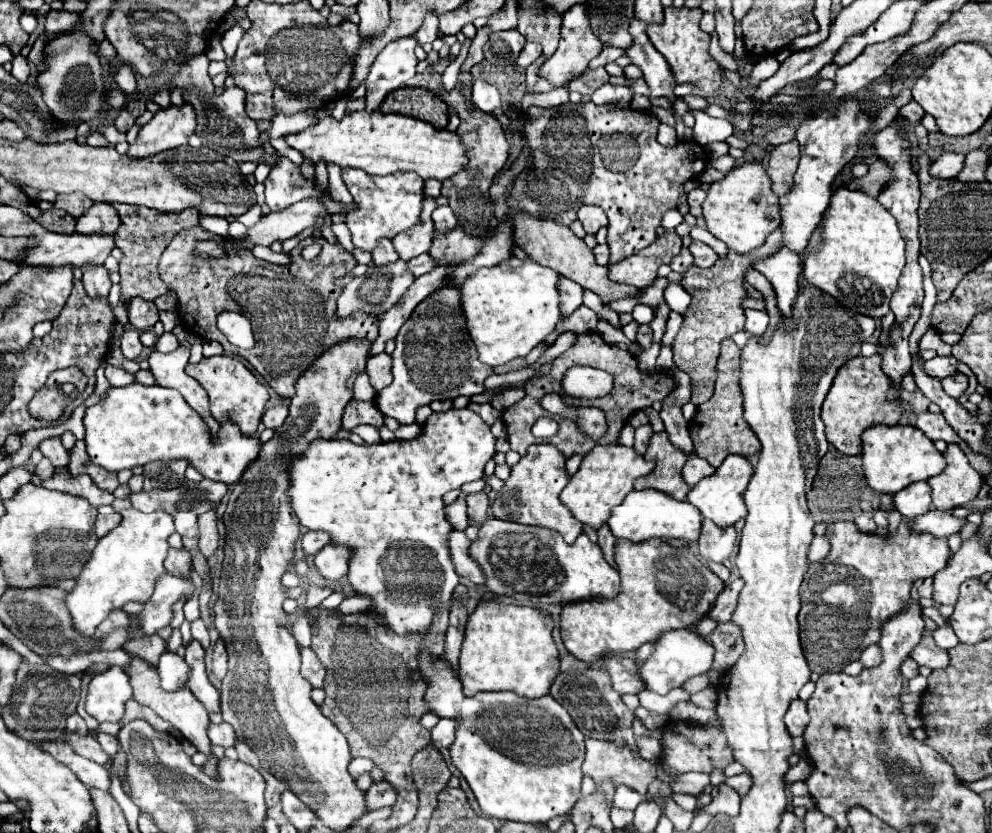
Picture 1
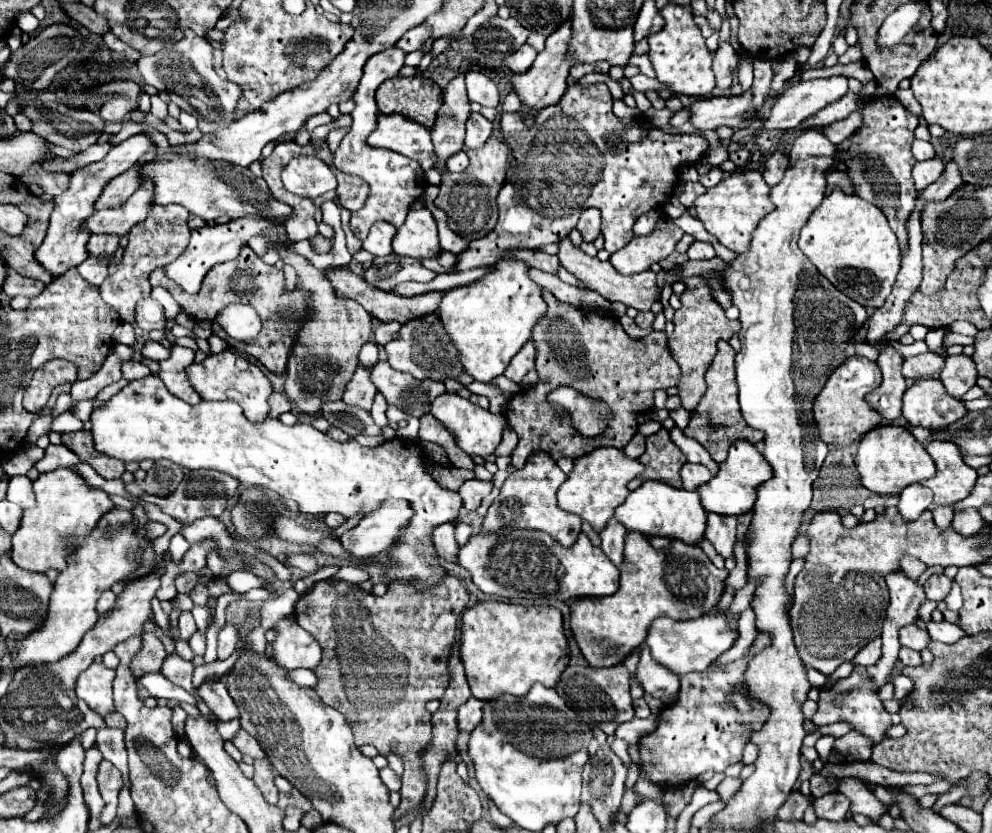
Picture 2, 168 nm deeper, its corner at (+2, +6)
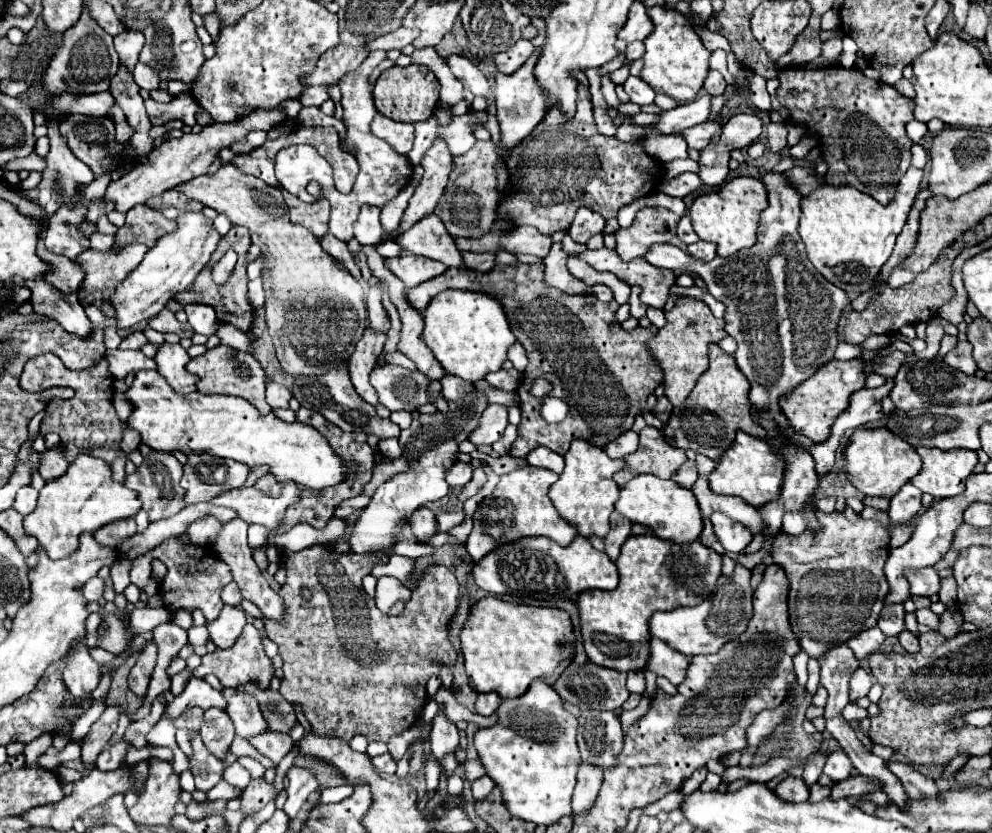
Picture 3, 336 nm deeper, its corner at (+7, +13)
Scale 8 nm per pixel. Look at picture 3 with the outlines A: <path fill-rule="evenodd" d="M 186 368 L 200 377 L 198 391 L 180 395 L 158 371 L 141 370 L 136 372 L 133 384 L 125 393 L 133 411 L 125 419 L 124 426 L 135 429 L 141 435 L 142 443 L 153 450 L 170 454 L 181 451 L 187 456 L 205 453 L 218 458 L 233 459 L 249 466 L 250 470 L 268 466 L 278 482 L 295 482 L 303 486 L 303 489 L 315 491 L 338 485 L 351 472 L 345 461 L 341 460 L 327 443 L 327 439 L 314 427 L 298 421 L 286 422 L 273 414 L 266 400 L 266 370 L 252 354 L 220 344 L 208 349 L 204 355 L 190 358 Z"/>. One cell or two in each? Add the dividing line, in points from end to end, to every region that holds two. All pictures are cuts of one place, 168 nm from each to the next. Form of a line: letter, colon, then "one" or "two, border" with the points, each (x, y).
A: two, border (198, 392), (241, 396), (261, 414), (264, 415), (267, 412), (271, 412)

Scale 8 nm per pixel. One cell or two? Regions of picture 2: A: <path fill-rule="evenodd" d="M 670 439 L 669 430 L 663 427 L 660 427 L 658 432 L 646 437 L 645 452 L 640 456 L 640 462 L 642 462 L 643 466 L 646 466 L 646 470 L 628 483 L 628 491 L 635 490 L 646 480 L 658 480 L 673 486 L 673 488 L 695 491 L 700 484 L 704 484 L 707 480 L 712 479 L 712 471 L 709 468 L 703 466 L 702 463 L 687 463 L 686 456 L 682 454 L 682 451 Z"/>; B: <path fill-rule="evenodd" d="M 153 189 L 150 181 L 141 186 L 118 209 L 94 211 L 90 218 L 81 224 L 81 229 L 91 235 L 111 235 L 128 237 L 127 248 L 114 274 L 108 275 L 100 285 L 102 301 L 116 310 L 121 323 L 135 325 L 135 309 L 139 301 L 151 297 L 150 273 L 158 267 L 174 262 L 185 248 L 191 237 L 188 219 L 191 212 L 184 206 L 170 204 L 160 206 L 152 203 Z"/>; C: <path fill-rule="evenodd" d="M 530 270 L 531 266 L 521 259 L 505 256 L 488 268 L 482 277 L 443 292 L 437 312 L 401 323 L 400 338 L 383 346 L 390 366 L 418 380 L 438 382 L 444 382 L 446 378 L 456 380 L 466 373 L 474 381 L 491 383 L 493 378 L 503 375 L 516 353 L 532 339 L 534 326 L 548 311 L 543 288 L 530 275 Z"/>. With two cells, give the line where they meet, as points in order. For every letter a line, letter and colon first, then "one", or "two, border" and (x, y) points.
A: two, border (686, 463), (678, 472), (683, 488)
B: two, border (153, 205), (148, 209), (146, 216), (136, 223), (127, 235)
C: two, border (437, 312), (443, 329), (458, 351), (459, 360), (464, 372)

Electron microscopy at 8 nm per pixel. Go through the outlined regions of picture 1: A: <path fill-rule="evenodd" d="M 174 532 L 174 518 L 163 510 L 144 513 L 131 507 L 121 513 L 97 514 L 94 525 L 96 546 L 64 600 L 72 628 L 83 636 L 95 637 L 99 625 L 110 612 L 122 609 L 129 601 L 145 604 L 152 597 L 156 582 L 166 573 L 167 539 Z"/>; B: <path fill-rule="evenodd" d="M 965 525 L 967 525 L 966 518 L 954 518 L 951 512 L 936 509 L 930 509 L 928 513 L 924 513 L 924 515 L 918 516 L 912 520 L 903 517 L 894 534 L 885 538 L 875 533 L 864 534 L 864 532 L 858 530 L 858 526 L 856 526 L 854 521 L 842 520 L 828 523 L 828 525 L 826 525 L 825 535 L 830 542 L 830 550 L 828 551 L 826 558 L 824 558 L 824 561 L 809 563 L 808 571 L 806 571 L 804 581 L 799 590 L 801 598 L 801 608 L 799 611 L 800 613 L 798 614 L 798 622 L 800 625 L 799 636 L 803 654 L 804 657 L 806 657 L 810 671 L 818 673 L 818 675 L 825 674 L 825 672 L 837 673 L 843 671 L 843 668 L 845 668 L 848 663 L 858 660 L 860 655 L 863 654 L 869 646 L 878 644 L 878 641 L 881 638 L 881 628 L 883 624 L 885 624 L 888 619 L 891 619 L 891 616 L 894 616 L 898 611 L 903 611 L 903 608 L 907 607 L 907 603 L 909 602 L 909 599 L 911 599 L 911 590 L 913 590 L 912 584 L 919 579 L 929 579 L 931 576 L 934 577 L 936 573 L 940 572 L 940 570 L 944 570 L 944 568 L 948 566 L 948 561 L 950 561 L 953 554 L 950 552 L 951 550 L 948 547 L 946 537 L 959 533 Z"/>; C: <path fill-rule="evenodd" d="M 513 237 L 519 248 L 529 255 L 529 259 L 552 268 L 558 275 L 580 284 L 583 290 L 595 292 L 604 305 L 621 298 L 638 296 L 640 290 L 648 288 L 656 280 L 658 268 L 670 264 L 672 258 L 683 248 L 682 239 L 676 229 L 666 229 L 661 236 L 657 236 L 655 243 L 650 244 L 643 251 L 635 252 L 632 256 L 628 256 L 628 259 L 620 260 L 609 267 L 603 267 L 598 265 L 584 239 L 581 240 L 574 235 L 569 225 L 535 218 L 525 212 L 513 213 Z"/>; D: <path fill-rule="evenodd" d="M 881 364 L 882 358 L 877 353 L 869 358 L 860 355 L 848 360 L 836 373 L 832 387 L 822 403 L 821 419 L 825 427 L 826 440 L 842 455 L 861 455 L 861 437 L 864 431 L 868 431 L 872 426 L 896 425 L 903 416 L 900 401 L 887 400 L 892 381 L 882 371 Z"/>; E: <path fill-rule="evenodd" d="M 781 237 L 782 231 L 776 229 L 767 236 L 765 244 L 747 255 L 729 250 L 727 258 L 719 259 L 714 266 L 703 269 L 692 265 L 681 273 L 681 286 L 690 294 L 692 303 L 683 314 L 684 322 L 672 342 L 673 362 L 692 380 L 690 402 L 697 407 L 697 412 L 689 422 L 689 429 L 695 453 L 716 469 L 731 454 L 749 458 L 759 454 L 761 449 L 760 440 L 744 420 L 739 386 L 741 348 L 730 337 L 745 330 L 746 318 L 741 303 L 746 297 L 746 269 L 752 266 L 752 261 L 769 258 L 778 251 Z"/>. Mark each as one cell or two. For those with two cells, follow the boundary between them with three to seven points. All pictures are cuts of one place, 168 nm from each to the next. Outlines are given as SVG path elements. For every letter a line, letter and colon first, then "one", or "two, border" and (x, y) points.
A: two, border (121, 513), (119, 523), (97, 539)
B: two, border (910, 520), (909, 528), (912, 531), (927, 531), (931, 535), (945, 538)
C: two, border (609, 267), (608, 276), (613, 281), (631, 284), (639, 290)
D: one
E: two, border (729, 338), (720, 344), (715, 363), (716, 379), (713, 393), (697, 407)

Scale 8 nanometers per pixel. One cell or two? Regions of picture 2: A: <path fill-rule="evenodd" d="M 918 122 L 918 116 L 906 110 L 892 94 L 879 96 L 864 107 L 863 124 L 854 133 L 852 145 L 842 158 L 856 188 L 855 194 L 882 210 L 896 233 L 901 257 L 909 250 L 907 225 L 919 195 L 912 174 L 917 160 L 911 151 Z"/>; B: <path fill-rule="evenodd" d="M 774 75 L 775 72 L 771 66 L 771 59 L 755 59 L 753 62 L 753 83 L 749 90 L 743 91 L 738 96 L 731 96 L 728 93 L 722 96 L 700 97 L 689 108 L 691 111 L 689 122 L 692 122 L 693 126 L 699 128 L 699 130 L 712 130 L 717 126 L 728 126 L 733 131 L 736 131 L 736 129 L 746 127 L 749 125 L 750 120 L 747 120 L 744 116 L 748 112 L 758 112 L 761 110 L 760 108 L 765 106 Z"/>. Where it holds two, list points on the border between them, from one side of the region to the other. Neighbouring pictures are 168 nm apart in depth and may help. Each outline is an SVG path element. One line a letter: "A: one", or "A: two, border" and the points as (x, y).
A: one
B: one

